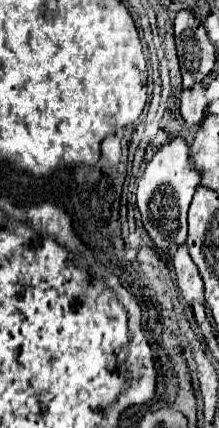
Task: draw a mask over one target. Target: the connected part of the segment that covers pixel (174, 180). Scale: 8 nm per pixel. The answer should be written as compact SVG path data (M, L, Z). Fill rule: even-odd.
M175 138L161 146L137 184L137 208L141 212L143 226L163 258L171 258L179 246L187 242L187 210L195 188L199 186L197 168L189 164L189 146L185 140Z

